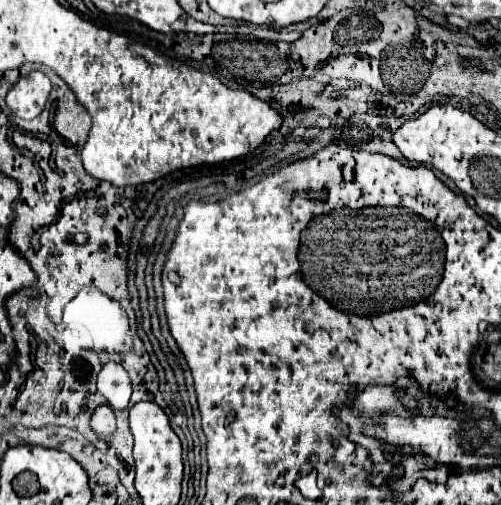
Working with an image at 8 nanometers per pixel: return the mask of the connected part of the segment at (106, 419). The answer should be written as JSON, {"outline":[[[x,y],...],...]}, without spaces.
{"outline":[[[107,404],[99,406],[99,408],[93,412],[91,428],[93,428],[99,436],[103,436],[103,438],[109,438],[109,436],[115,434],[115,414],[113,414],[113,410],[111,410]]]}

